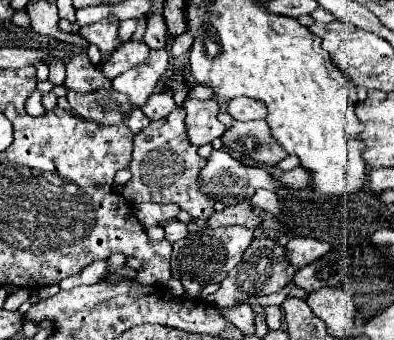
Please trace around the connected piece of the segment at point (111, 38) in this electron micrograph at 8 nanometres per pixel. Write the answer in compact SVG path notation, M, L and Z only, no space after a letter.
M108 18L108 22L96 22L92 26L80 28L80 34L90 40L90 44L98 46L102 52L102 62L108 62L108 58L122 46L118 40L118 22L116 18Z

